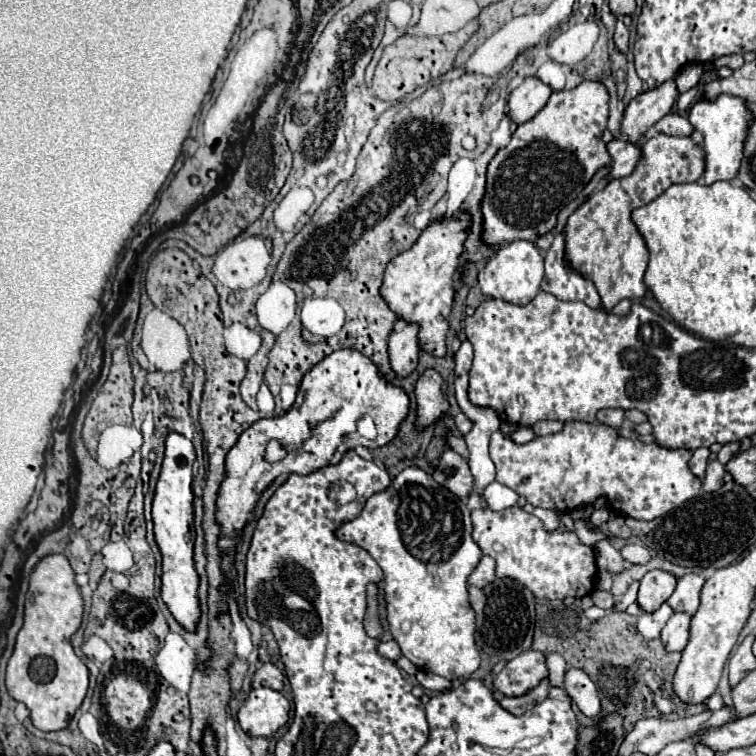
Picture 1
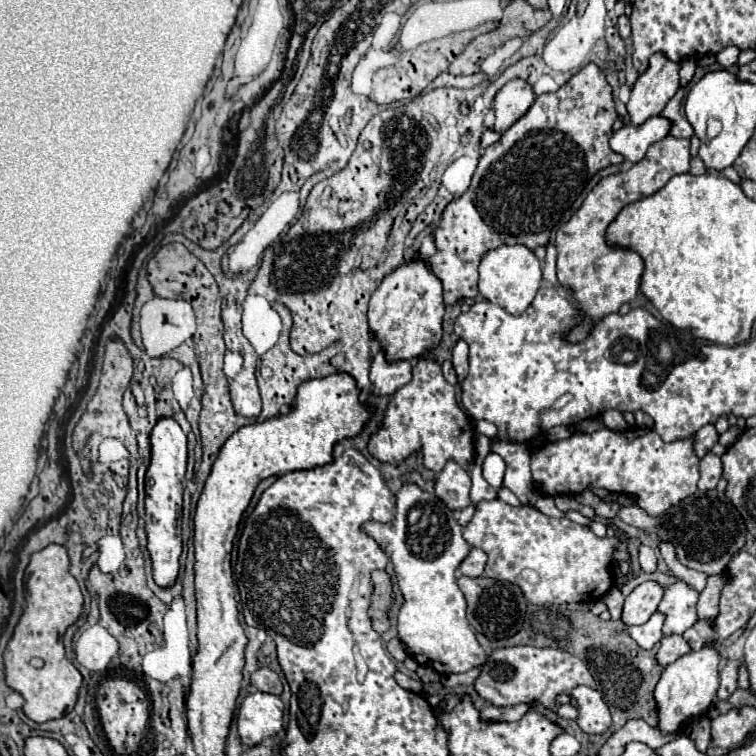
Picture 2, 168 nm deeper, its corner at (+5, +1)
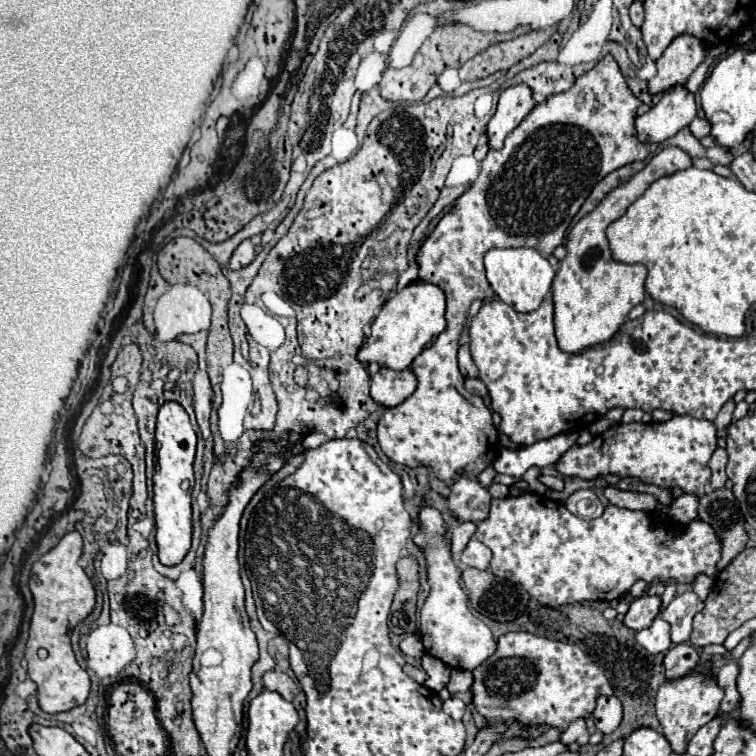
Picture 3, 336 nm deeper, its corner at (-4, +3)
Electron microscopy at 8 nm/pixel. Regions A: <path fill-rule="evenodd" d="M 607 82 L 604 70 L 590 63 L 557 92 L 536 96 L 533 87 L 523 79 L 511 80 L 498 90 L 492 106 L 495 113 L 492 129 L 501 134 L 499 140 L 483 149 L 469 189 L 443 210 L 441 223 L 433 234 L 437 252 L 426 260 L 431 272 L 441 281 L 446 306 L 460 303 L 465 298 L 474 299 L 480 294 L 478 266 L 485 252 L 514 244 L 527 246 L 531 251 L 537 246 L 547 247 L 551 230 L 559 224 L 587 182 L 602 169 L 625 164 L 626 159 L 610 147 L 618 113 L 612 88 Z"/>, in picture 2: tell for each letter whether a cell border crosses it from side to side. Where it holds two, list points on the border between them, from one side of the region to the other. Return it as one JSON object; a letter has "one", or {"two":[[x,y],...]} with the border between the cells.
{"A":{"two":[[536,96],[529,107],[501,134]]}}

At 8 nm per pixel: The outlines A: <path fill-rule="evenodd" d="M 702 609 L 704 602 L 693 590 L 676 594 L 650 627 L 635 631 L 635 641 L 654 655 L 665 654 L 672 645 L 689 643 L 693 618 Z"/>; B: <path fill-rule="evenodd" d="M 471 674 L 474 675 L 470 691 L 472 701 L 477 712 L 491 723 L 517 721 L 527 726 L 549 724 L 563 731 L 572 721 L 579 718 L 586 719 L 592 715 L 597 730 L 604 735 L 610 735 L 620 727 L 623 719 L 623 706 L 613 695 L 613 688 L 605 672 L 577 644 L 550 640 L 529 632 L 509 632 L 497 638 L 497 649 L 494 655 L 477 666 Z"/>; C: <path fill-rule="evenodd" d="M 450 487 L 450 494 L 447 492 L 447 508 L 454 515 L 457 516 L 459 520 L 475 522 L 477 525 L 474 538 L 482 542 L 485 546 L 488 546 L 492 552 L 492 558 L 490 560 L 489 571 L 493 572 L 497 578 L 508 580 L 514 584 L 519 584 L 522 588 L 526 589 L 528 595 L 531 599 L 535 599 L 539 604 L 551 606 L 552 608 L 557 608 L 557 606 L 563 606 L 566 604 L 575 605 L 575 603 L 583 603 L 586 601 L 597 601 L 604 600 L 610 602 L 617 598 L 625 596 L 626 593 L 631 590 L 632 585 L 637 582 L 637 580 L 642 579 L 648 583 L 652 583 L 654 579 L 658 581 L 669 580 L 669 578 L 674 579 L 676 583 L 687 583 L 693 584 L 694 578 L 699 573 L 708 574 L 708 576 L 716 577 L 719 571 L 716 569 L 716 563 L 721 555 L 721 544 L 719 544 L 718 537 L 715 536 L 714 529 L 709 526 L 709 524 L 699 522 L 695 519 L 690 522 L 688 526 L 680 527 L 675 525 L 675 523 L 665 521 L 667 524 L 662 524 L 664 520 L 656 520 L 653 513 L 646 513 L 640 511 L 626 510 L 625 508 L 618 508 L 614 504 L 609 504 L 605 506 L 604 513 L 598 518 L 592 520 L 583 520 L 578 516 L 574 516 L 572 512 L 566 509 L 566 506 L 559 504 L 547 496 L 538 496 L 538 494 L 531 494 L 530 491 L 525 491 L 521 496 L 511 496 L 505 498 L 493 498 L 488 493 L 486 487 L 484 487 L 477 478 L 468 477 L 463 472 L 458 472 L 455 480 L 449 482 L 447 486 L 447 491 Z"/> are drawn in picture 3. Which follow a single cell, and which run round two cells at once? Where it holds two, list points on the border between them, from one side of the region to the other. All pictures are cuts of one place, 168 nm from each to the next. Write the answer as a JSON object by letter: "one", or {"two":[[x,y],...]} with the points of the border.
{"A":{"two":[[661,615],[670,627],[670,641],[673,644]]},"B":{"two":[[612,695],[600,694],[595,699],[592,714]]},"C":{"two":[[491,499],[486,517],[477,525]]}}

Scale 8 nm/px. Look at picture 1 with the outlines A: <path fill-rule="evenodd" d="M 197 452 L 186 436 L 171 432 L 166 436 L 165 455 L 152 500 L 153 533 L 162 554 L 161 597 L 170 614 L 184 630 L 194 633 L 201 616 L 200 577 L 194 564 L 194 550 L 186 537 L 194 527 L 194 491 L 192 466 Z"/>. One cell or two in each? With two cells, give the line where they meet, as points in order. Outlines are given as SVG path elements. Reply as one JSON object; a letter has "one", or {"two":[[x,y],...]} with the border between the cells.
{"A":"one"}

